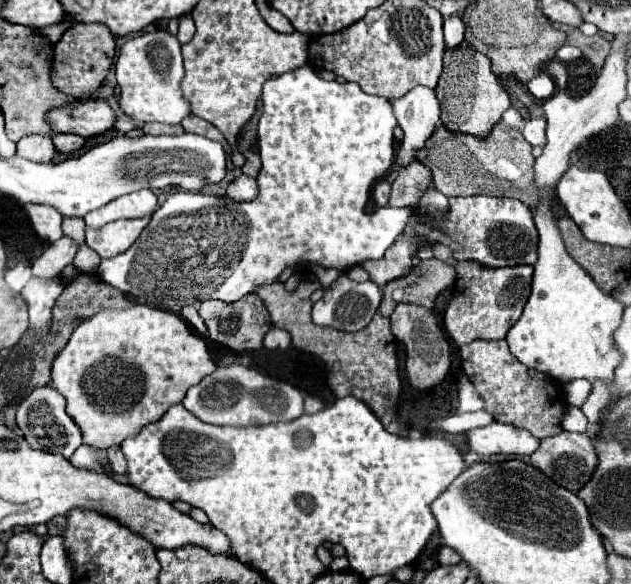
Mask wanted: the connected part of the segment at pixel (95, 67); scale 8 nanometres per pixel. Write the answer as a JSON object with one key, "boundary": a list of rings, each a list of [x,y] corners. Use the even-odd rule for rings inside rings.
{"boundary":[[[72,24],[58,44],[54,46],[54,86],[60,92],[76,96],[78,100],[88,98],[106,78],[114,60],[114,34],[106,24]]]}

